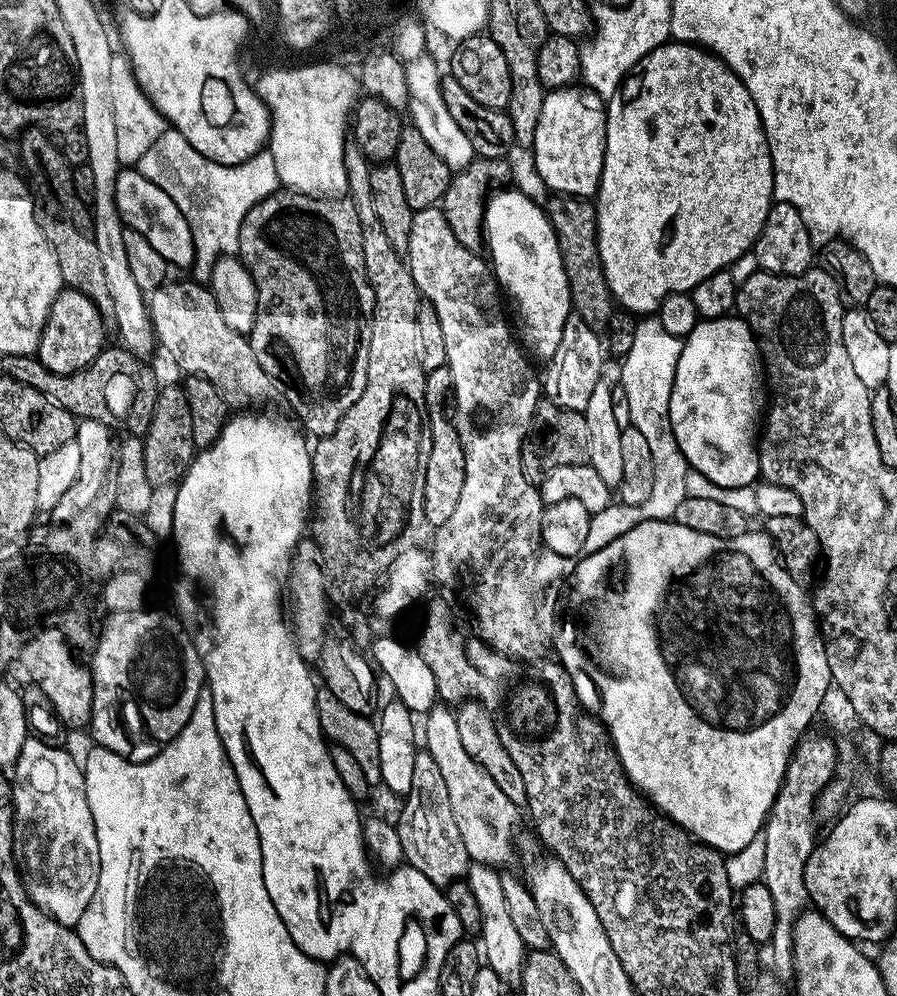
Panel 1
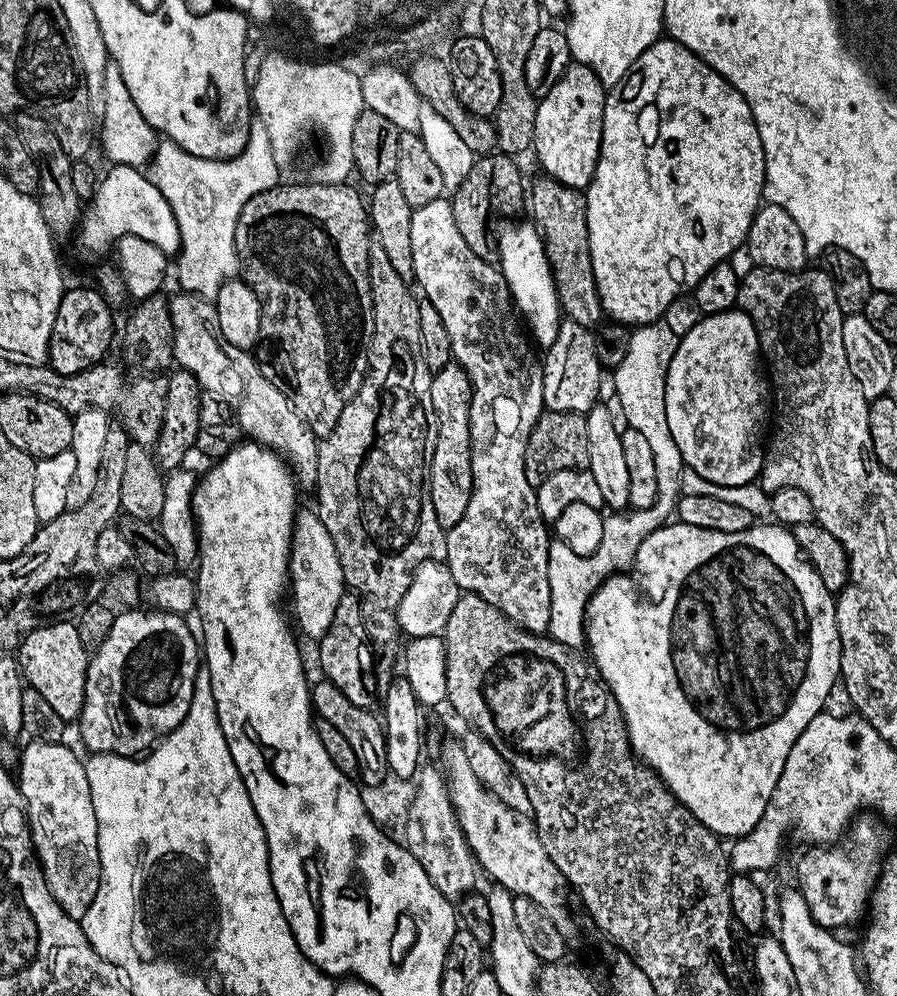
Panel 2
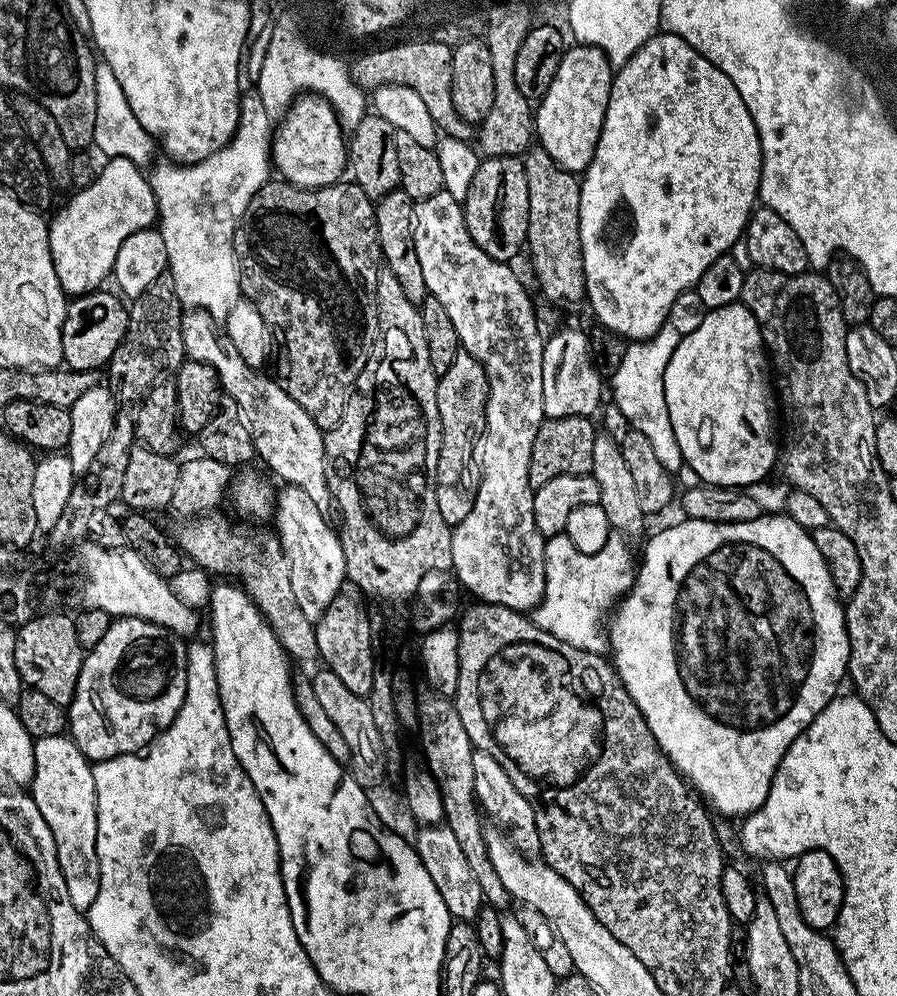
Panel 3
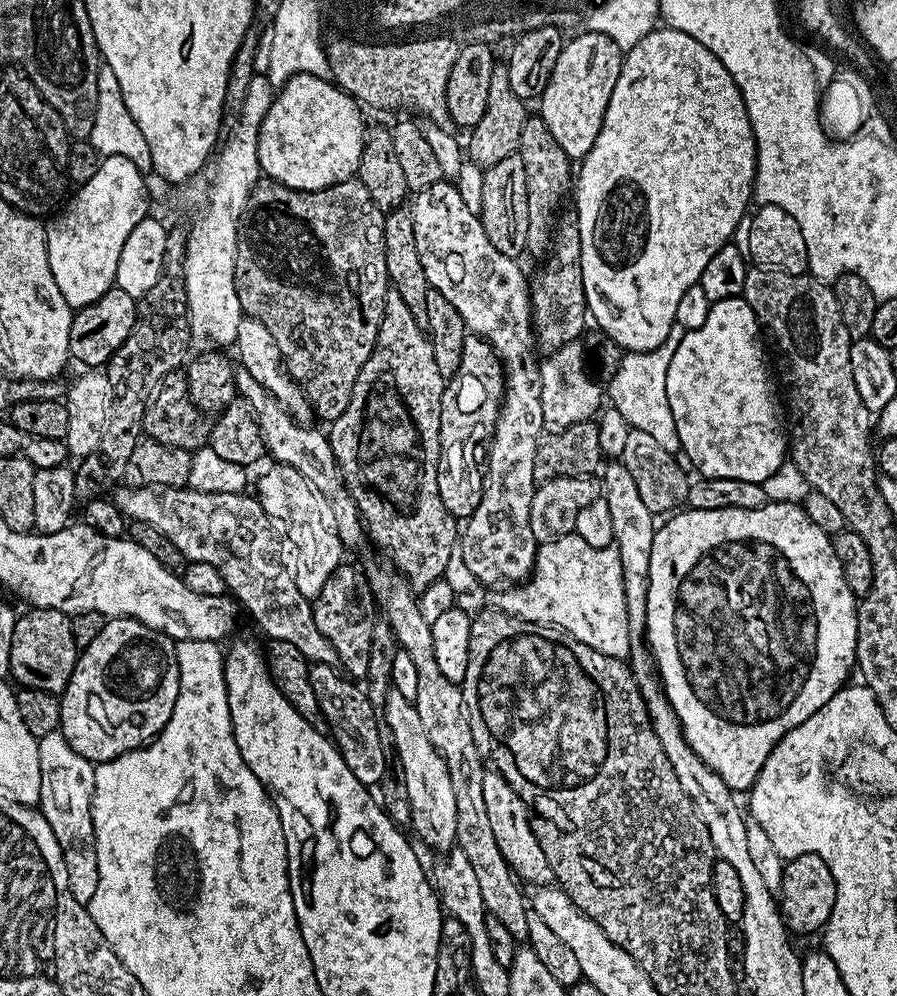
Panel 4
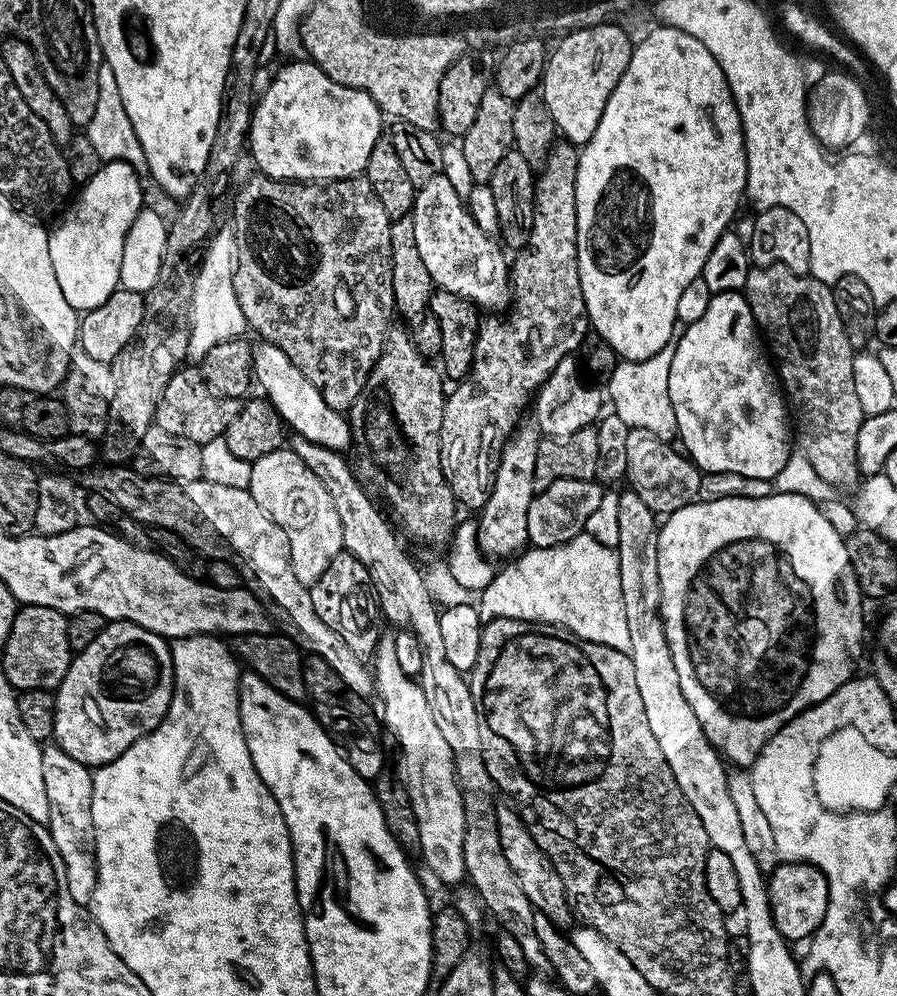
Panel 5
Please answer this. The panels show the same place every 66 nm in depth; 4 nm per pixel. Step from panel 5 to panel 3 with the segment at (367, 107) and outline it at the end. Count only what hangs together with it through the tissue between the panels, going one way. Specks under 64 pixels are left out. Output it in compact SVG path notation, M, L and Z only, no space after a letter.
M321 96L296 97L270 136L270 164L287 183L298 188L324 188L345 175L348 164L346 132L341 128L331 102Z

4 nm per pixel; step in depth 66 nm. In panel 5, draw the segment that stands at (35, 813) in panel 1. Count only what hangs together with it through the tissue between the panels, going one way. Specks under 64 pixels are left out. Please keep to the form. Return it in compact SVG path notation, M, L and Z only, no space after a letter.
M52 742L42 754L42 778L46 778L46 798L50 798L50 818L46 827L54 838L54 846L58 846L58 854L62 854L62 862L66 866L66 886L70 886L74 902L91 905L96 885L96 839L90 814L92 772L88 765L74 762L66 750Z

